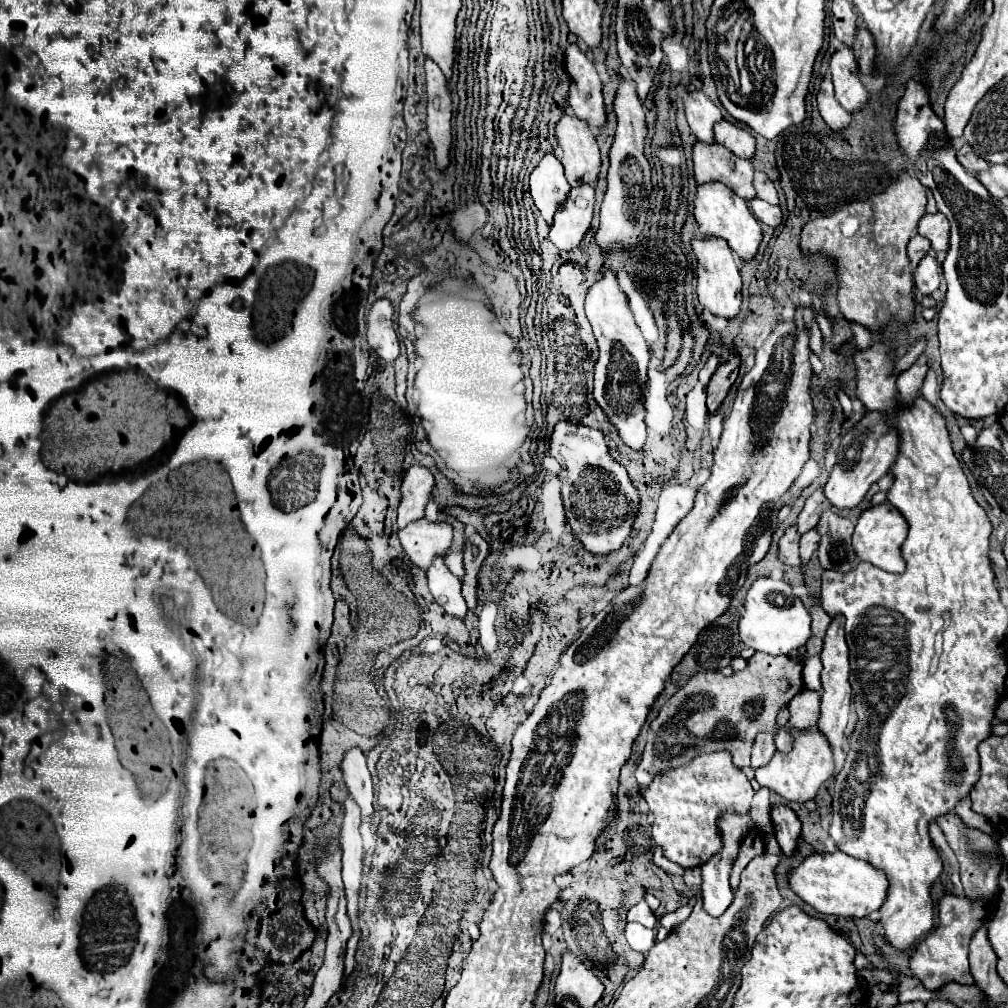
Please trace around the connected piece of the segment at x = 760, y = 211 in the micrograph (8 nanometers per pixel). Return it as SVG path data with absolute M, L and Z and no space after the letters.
M756 199L756 201L750 203L750 209L752 209L752 213L756 215L756 219L762 221L764 225L778 227L778 225L782 223L782 209L780 209L780 207L772 207L770 203Z

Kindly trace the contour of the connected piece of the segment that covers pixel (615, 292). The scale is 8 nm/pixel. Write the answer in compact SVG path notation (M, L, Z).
M604 271L598 283L590 287L586 297L586 315L598 345L592 397L596 405L606 413L608 421L614 425L620 441L634 451L642 451L646 443L644 389L646 389L646 371L648 371L650 351L642 337L642 331L634 323L634 315L628 307L628 299L620 291L618 279L612 271Z

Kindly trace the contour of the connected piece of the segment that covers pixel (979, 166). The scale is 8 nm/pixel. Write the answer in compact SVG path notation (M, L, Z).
M964 145L960 151L958 151L958 161L960 161L960 165L966 169L966 171L970 171L970 173L980 173L982 169L988 169L990 167L990 163L988 161L984 161L982 157L978 157L978 155L974 155L974 151L970 149L970 145Z

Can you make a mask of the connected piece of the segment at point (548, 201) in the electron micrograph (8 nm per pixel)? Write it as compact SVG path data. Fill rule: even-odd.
M548 153L540 159L536 169L530 175L530 191L536 207L548 225L552 225L556 211L562 209L570 193L570 185L564 177L560 159L554 153Z

